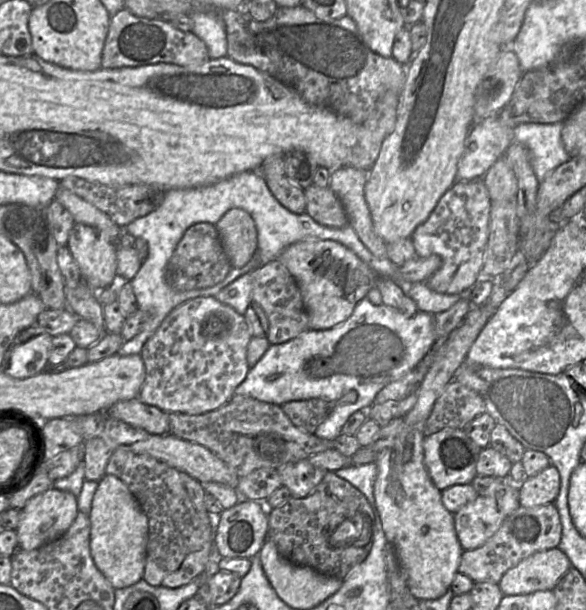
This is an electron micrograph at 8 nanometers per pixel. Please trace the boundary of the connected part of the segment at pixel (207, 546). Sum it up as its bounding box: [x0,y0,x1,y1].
[106,448,215,588]

